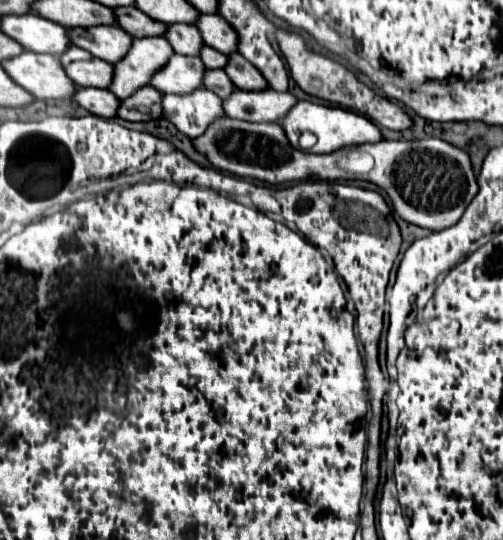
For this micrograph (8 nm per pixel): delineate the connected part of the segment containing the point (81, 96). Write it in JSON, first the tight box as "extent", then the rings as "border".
{"extent":[73,89,121,119],"border":[[[77,89],[73,99],[89,113],[101,115],[105,119],[117,117],[117,107],[121,105],[121,101],[107,89]]]}

